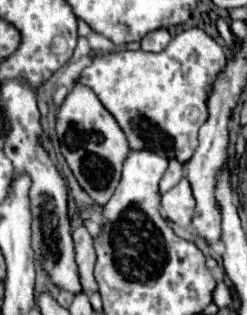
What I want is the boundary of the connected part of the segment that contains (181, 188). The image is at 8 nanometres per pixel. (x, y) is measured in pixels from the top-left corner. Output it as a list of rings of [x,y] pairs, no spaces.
[[[180,179],[168,193],[162,195],[162,215],[176,225],[188,227],[194,213],[194,197],[190,191],[190,183]]]

